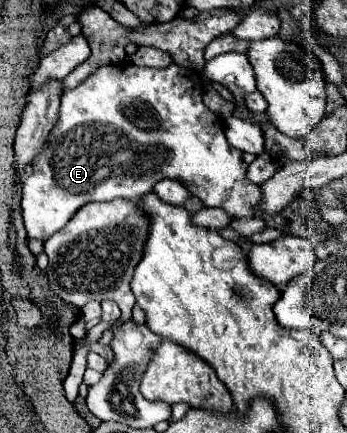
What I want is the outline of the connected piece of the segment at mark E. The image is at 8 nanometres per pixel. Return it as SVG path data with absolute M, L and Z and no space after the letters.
M130 62L102 66L82 84L68 90L62 96L58 122L32 160L34 172L22 180L22 216L28 238L48 240L84 204L110 202L114 198L136 200L164 178L182 182L206 206L224 208L232 218L254 216L260 188L246 180L248 164L244 164L242 152L226 142L222 120L202 102L202 90L202 74L174 62L166 68L134 66Z

